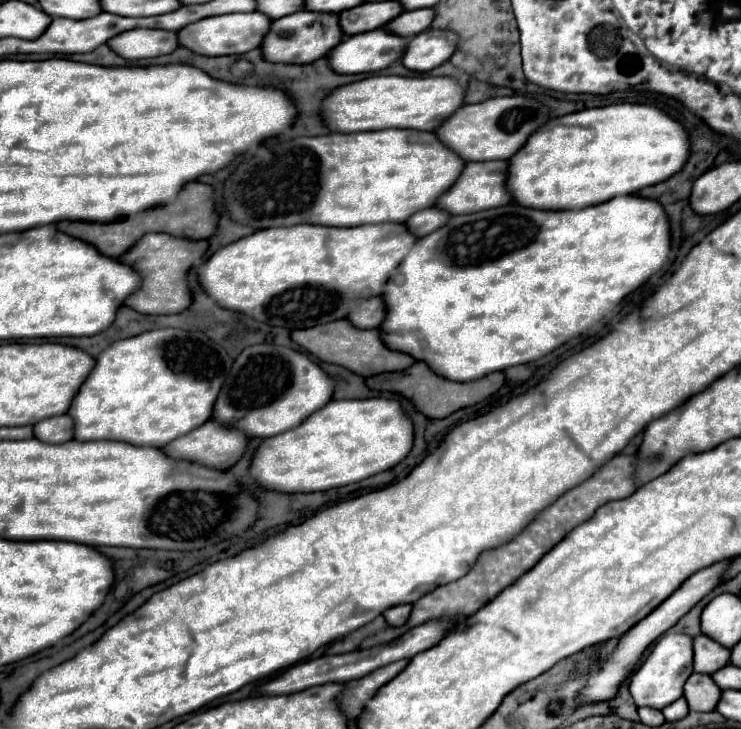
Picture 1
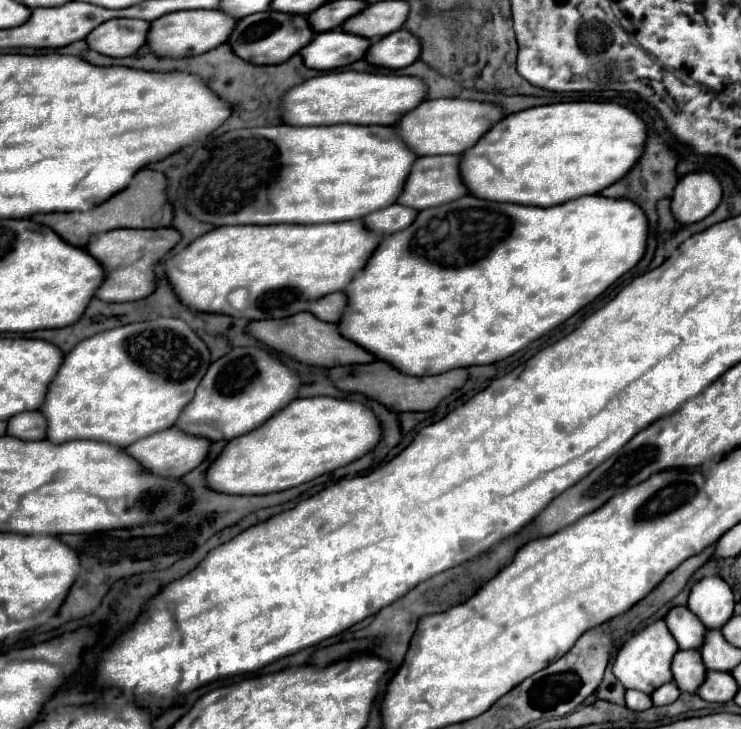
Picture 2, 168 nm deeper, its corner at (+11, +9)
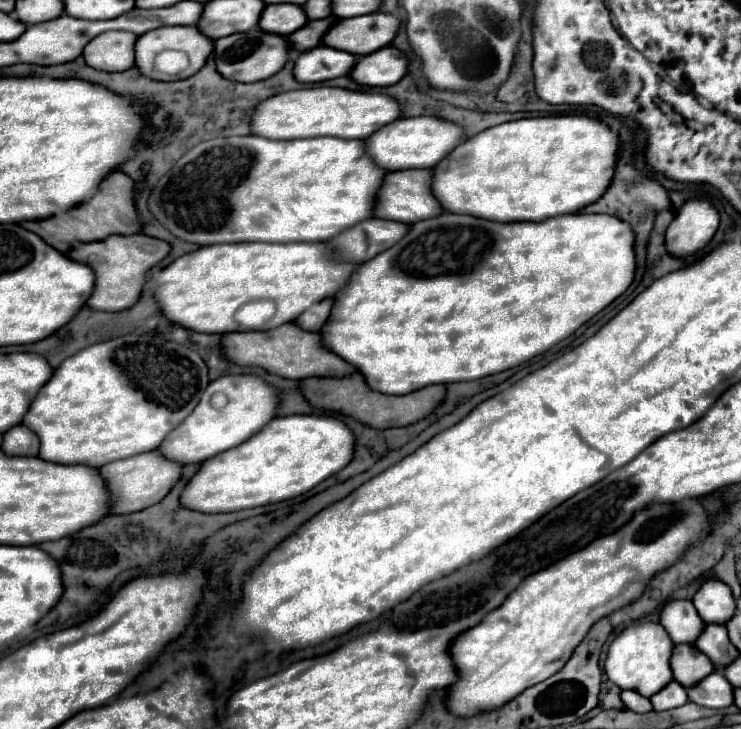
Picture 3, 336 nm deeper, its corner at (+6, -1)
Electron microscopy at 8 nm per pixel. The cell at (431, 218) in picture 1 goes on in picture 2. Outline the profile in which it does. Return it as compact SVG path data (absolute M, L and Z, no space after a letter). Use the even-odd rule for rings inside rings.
M391 205L389 209L381 209L381 211L375 211L371 213L369 217L365 217L365 225L379 231L381 235L391 235L391 233L397 233L405 227L409 227L417 217L417 211L415 209L409 209L405 205Z

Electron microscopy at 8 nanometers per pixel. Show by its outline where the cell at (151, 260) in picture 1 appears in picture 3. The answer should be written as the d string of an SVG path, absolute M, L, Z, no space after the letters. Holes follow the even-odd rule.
M136 233L136 235L126 235L126 237L110 235L108 239L94 241L94 243L76 243L68 251L68 257L78 263L86 263L96 273L94 291L90 299L86 301L86 305L96 311L122 311L122 309L132 307L138 301L146 271L154 263L162 261L168 255L168 251L170 251L170 245L166 241Z

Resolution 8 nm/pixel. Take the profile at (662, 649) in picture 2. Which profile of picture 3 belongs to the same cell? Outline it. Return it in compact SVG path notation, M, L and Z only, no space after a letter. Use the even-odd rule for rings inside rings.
M634 623L628 625L624 631L620 631L614 641L608 647L604 671L612 683L616 683L620 689L632 689L638 691L644 697L652 697L660 689L664 689L672 681L670 671L670 655L672 655L674 643L666 635L660 623Z

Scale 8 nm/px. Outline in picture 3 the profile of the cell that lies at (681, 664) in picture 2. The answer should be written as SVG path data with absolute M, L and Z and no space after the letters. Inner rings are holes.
M674 645L672 657L670 657L670 667L674 673L674 679L682 683L684 687L696 685L700 679L710 675L714 671L714 665L702 651L698 651L694 645Z

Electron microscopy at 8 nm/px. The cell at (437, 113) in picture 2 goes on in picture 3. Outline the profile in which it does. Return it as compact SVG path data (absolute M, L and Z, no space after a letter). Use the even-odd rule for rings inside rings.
M410 117L410 119L396 119L394 123L388 123L386 127L380 127L370 135L366 143L366 153L378 167L386 167L386 171L400 171L400 169L432 169L438 161L442 161L460 141L462 127L436 119L436 117Z

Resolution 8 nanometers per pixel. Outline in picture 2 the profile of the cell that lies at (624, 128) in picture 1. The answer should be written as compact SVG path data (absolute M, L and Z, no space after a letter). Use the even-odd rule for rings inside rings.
M569 101L541 105L511 113L503 121L493 125L493 129L485 133L473 149L461 155L461 177L465 177L469 193L477 195L479 199L551 207L569 199L577 199L581 195L595 195L625 177L643 157L645 143L647 125L635 111L619 103Z

